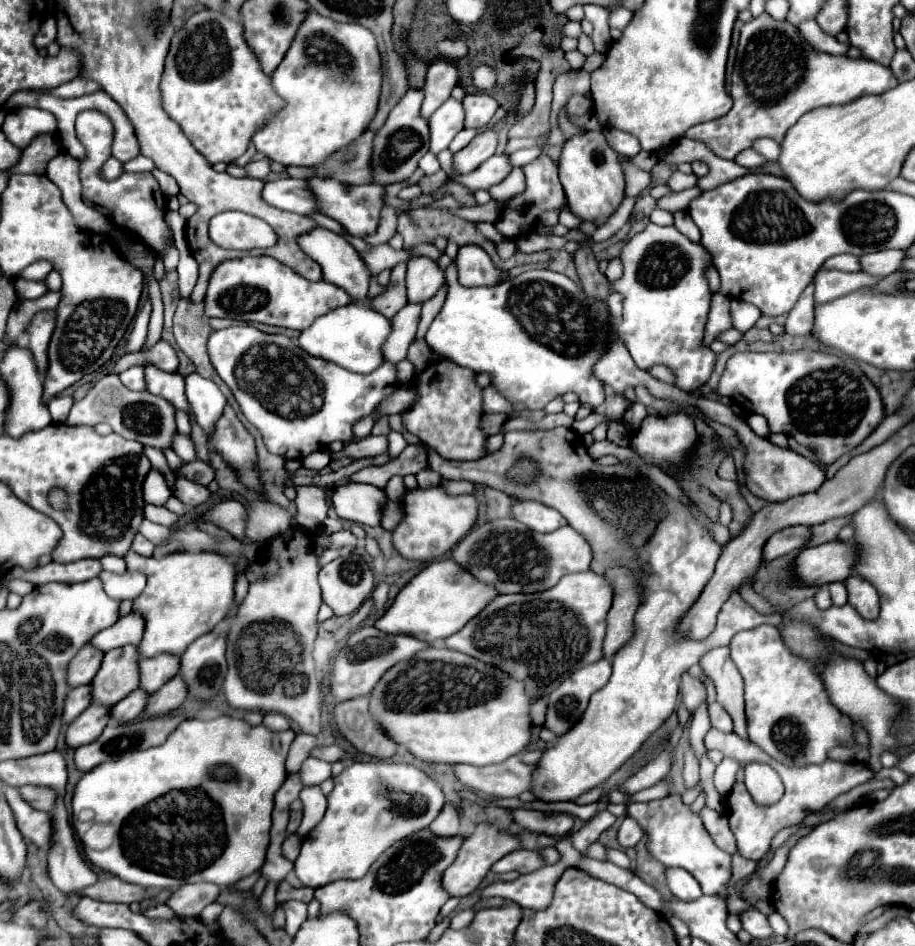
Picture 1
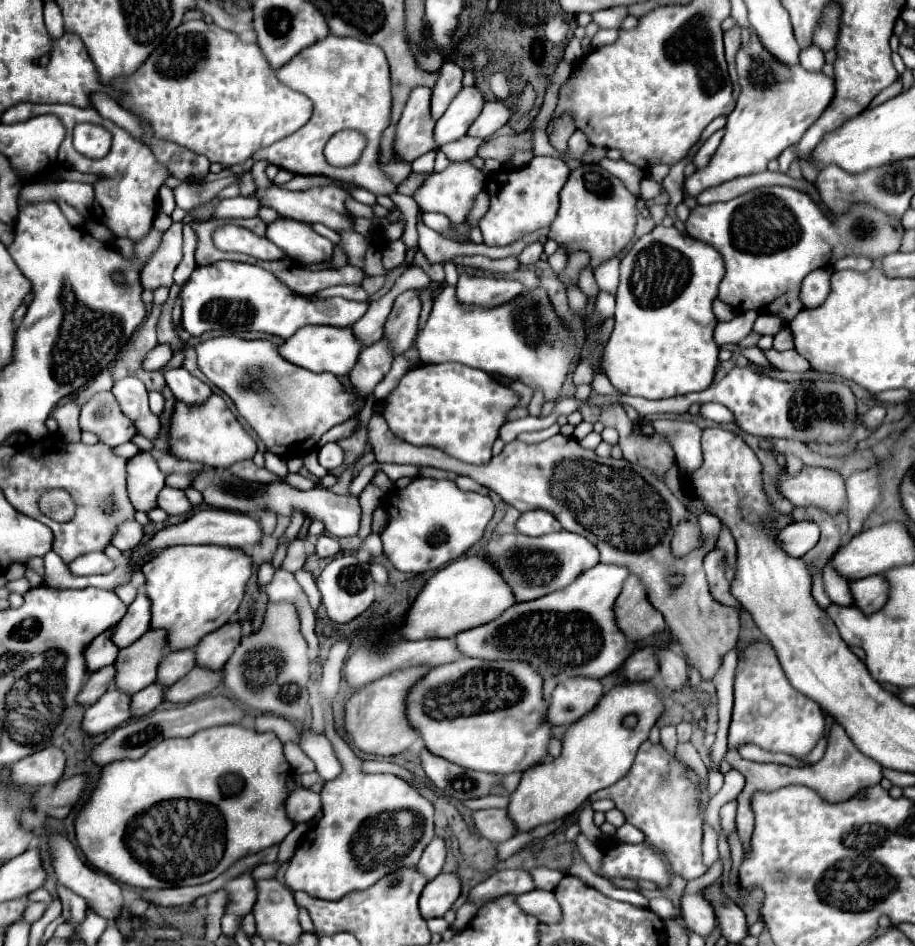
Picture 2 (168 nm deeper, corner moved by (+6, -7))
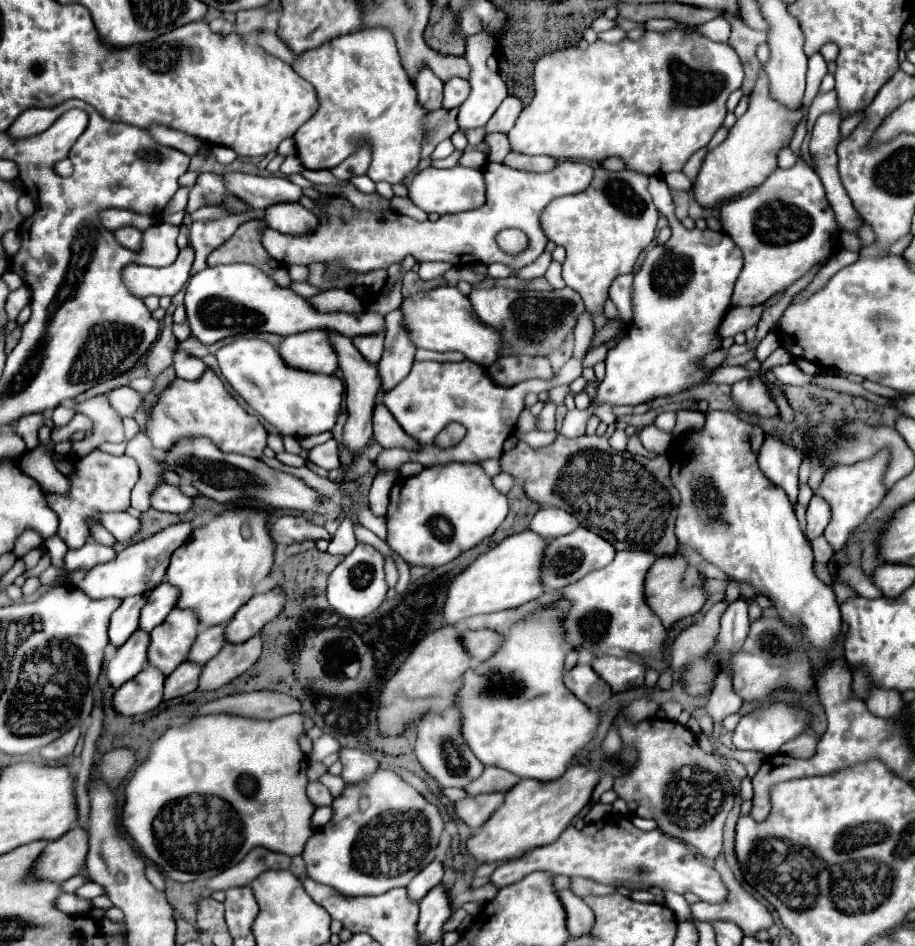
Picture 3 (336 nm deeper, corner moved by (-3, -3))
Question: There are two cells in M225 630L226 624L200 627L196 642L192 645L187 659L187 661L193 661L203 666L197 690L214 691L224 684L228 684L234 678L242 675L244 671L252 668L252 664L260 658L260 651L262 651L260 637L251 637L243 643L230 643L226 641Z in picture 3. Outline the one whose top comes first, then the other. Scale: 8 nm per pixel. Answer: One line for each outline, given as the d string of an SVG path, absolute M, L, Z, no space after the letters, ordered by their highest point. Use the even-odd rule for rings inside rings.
M226 624L212 627L200 627L196 642L192 645L187 661L204 665L219 653L227 643L225 636Z
M251 637L243 643L225 643L219 653L203 665L197 690L214 691L233 681L252 668L252 664L260 658L260 651L260 637Z

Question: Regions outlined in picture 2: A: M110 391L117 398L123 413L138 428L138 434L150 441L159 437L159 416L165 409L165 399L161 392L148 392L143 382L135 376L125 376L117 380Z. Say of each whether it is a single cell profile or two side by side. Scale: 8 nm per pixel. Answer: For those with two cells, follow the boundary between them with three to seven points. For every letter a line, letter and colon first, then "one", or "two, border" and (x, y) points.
A: two, border (148, 392), (147, 402), (149, 409), (158, 416)

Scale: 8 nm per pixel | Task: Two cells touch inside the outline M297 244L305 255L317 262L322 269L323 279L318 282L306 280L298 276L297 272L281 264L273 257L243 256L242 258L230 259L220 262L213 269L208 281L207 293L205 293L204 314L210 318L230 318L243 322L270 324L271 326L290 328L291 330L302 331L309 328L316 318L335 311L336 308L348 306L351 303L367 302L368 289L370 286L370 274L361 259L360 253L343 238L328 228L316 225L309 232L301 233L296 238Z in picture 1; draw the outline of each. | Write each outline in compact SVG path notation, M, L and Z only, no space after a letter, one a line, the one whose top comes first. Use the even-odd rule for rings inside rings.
M316 225L309 232L301 233L296 238L297 244L301 247L305 255L317 262L322 269L323 279L325 282L343 288L358 303L367 302L368 289L370 286L370 274L365 266L365 262L361 259L360 253L343 238L343 234L339 235L328 228Z
M267 255L243 256L220 262L209 277L203 300L204 314L209 319L230 318L248 323L259 322L296 331L309 328L319 316L356 302L343 288L325 280L306 280Z

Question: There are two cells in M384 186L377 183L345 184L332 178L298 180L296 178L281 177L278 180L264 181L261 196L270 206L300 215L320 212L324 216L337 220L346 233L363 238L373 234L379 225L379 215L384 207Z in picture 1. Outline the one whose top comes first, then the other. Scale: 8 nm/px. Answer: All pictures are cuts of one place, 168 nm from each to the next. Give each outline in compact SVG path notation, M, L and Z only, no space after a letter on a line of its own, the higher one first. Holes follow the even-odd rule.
M281 177L278 180L264 181L261 192L263 201L270 206L300 215L318 212L313 193L309 191L305 179Z
M312 176L308 179L309 191L313 193L318 212L337 220L346 233L363 238L373 234L379 225L379 215L384 207L384 186L377 183L345 184L332 178Z

